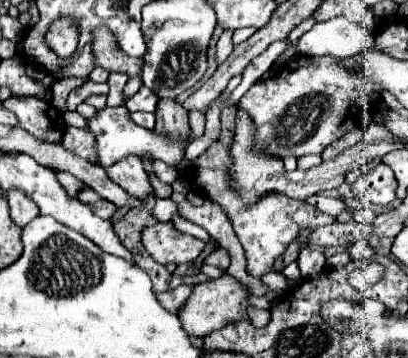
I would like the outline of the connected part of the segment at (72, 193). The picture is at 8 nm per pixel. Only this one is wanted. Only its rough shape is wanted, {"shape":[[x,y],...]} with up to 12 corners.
{"shape":[[57,172],[59,184],[69,198],[77,198],[81,190],[89,188],[75,176]]}

